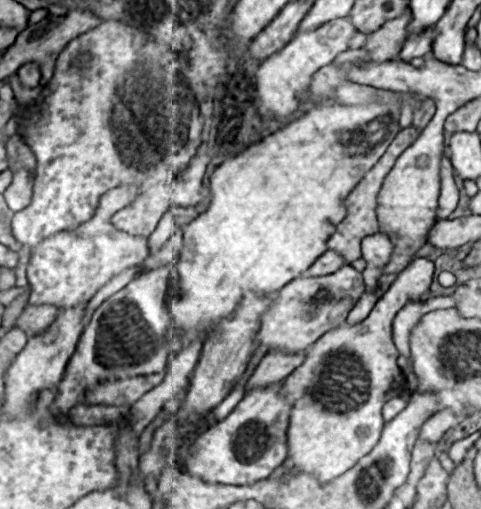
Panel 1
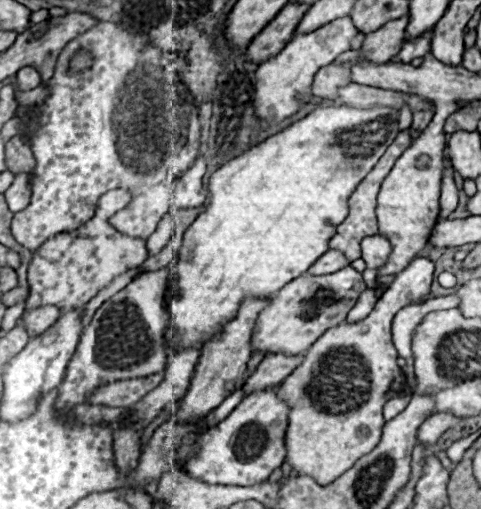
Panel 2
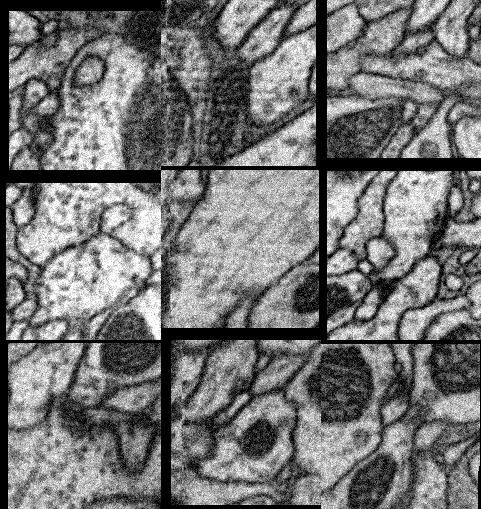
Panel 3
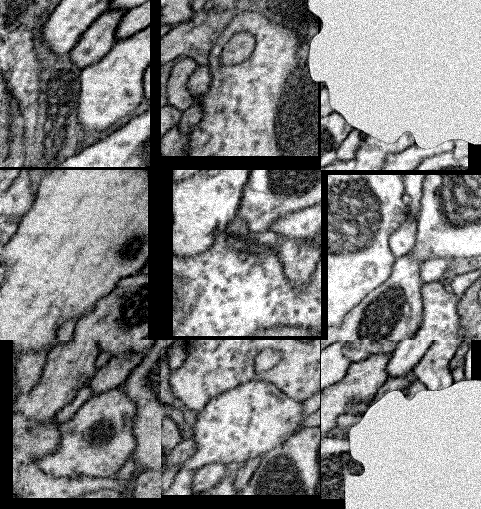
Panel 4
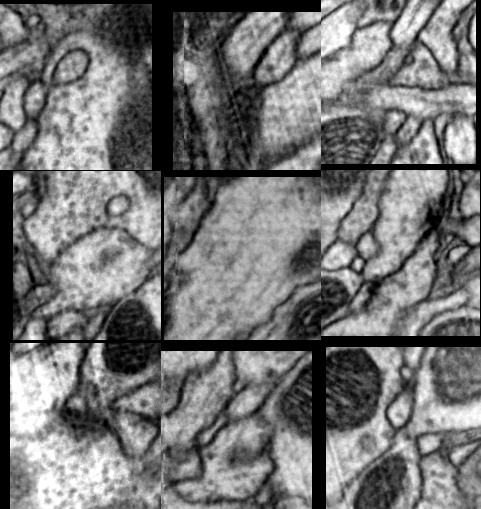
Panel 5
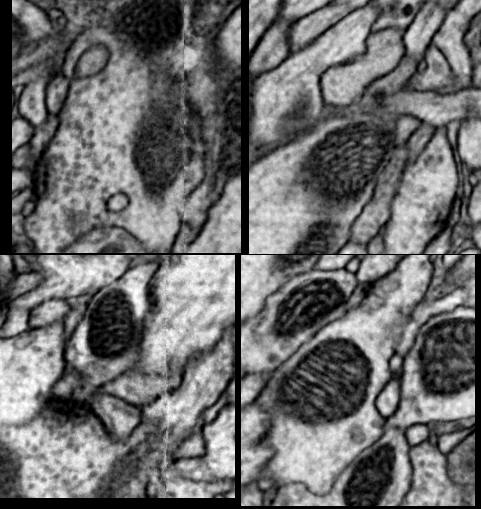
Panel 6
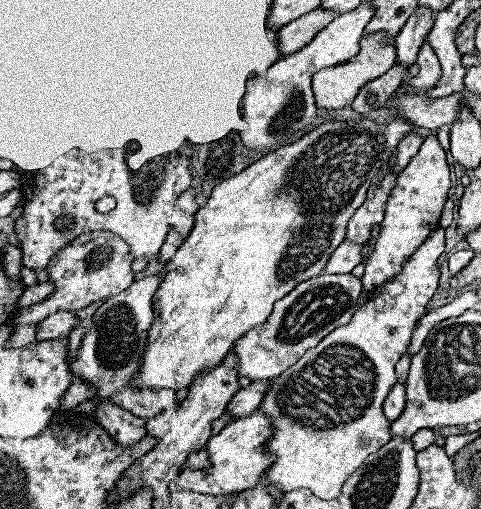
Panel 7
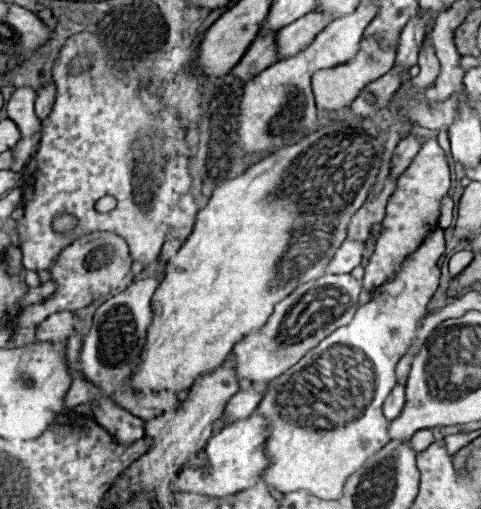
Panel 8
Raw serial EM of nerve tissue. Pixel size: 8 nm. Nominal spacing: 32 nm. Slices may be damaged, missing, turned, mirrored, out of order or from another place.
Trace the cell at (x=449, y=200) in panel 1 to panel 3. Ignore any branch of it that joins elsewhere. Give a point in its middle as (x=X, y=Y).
(x=456, y=199)

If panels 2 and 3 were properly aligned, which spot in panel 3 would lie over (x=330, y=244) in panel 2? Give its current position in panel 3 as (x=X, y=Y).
(x=336, y=245)

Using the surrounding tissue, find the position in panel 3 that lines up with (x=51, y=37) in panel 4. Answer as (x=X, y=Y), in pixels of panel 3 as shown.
(x=217, y=36)

